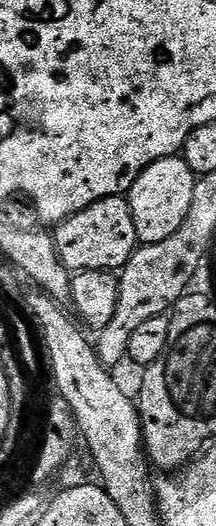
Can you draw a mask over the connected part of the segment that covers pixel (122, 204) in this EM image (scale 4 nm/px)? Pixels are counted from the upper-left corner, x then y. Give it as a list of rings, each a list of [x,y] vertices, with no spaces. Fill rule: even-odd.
[[[126,197],[102,198],[89,208],[77,212],[54,227],[56,252],[70,272],[80,270],[122,271],[123,265],[135,254],[140,245],[137,228],[133,224],[131,203]]]

